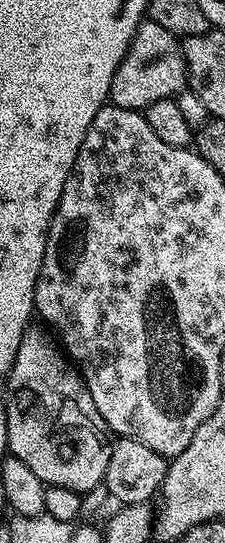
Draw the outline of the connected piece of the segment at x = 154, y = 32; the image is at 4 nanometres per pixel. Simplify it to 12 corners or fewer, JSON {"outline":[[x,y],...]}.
{"outline":[[139,24],[109,99],[142,112],[188,86],[182,42]]}

